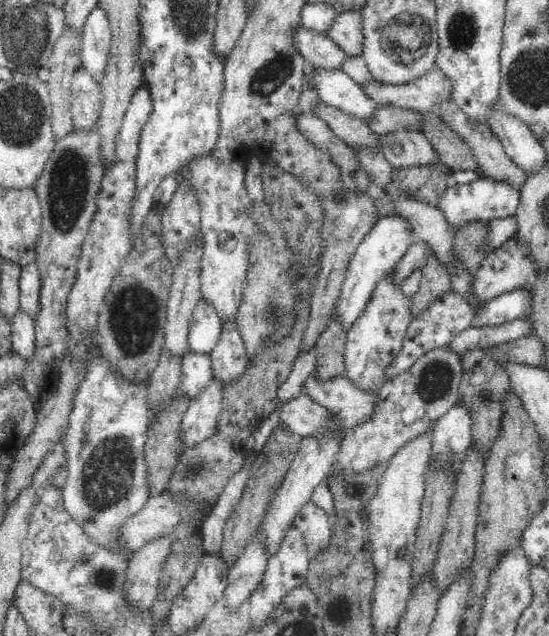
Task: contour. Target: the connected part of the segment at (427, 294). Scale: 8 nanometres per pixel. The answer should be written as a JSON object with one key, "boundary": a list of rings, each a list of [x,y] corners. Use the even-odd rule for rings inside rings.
{"boundary":[[[429,255],[421,271],[422,281],[419,291],[411,297],[411,305],[415,313],[413,319],[416,318],[416,313],[422,313],[431,306],[434,299],[452,291],[450,274],[434,255]]]}

